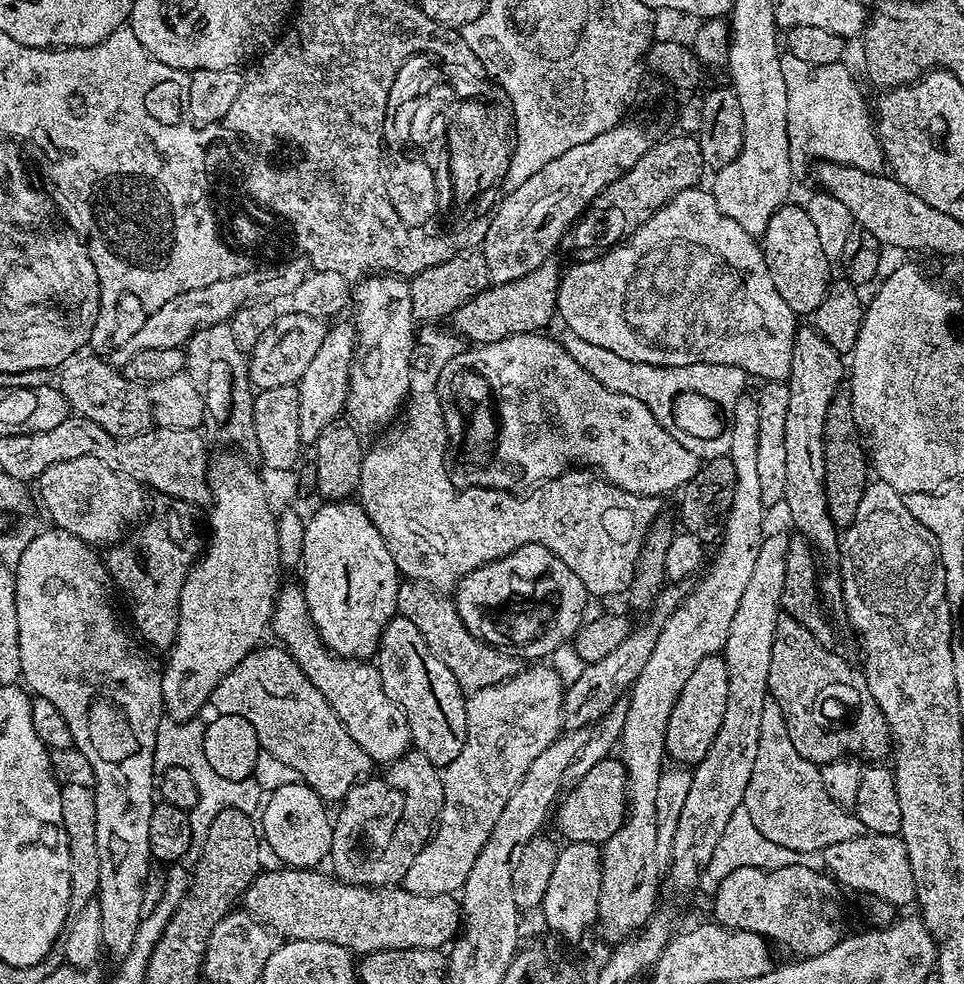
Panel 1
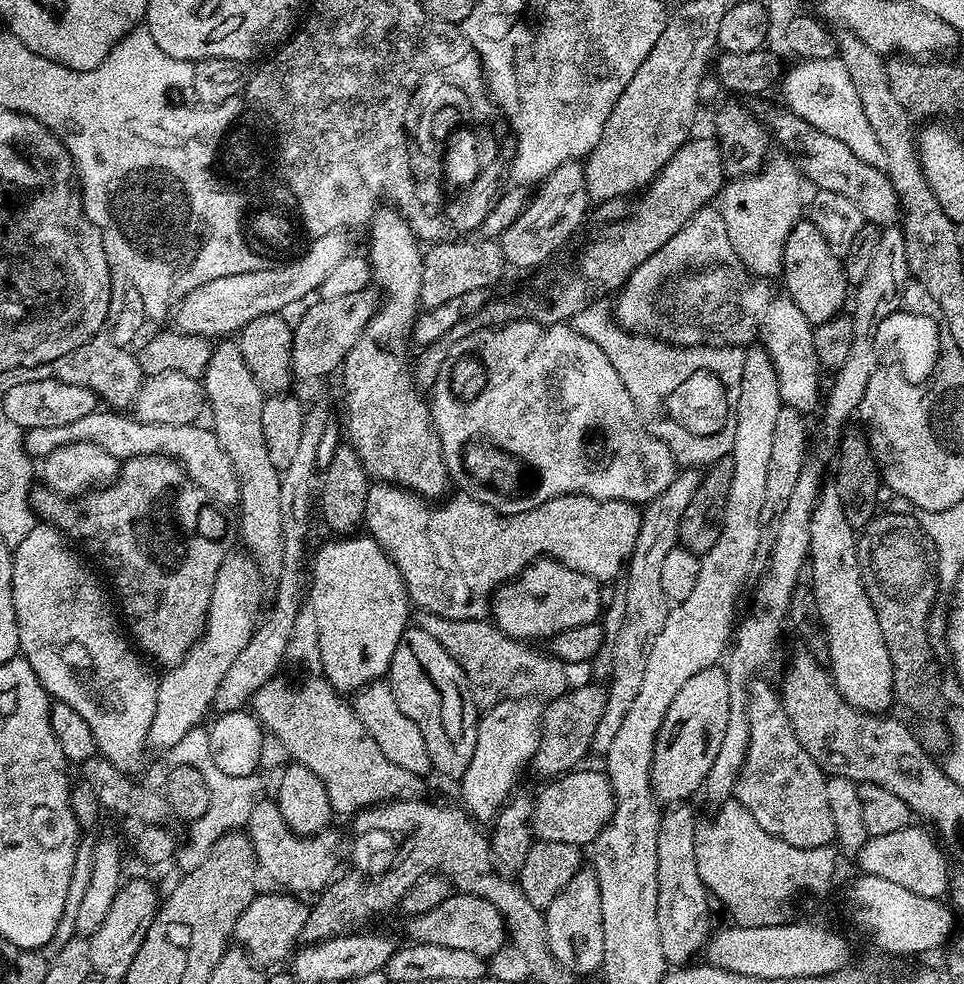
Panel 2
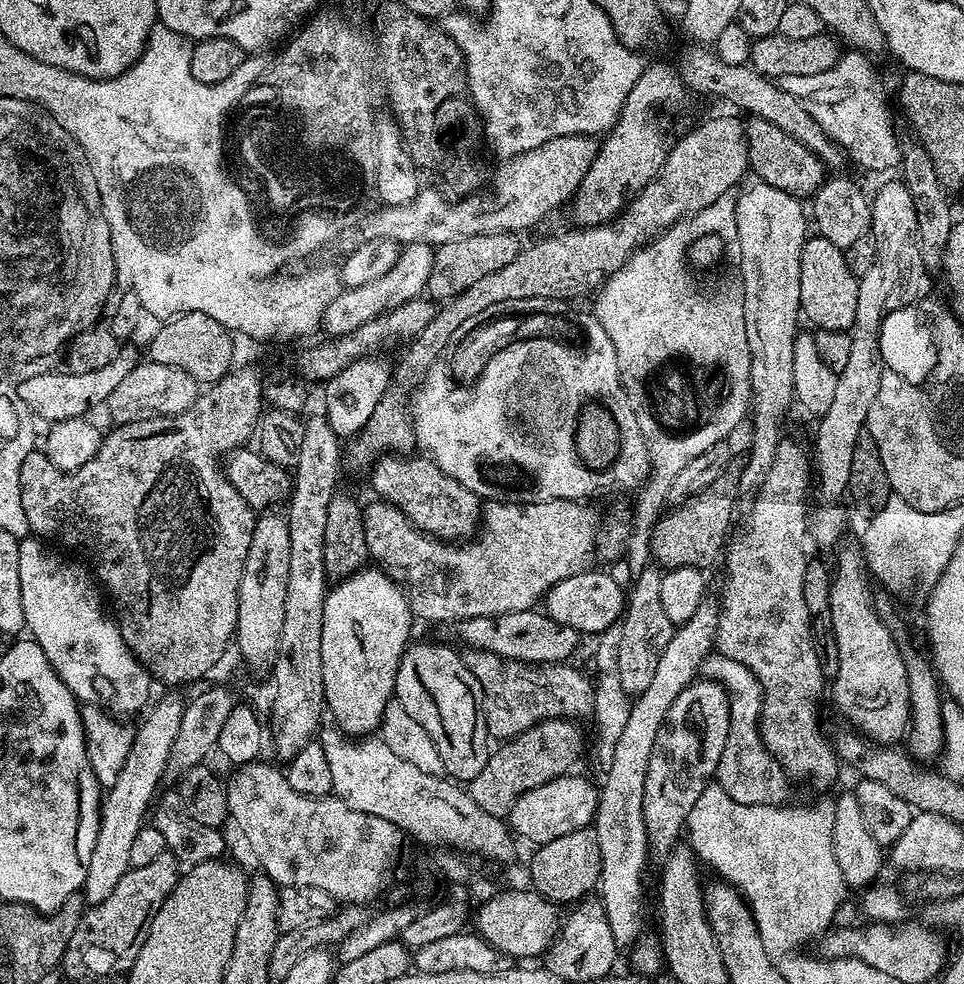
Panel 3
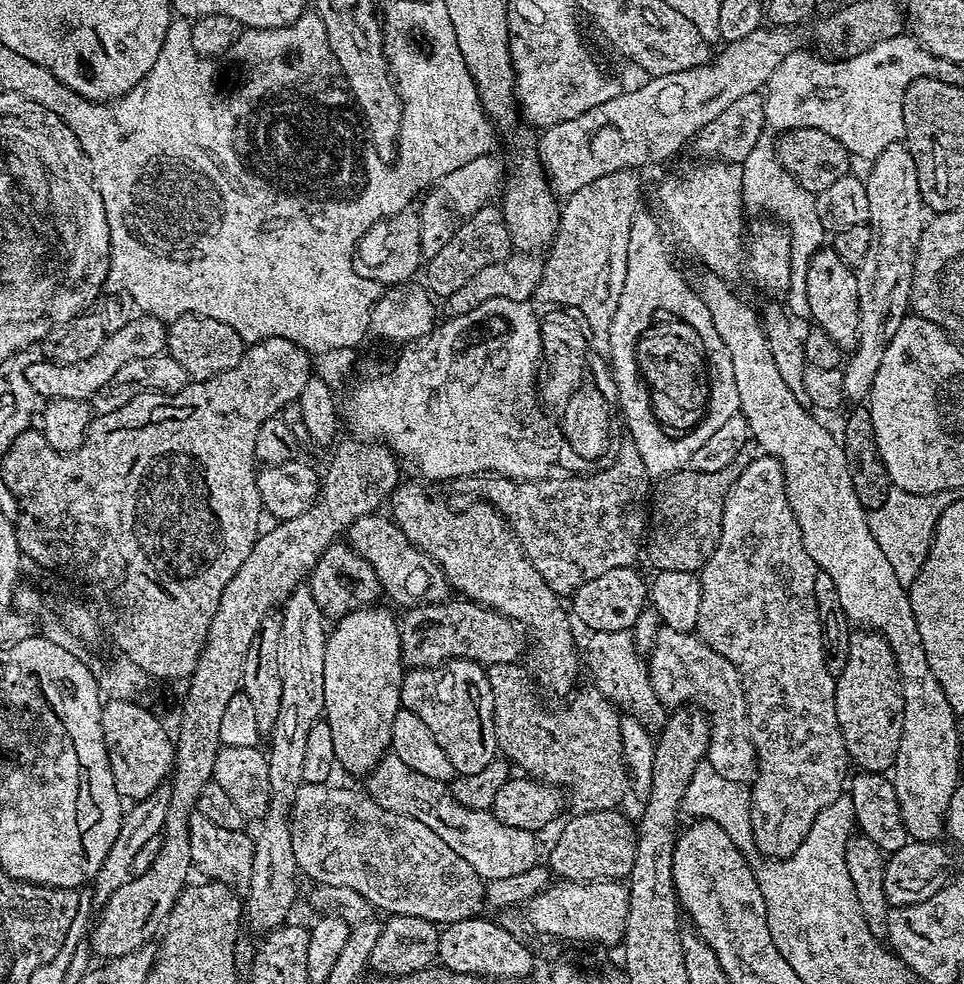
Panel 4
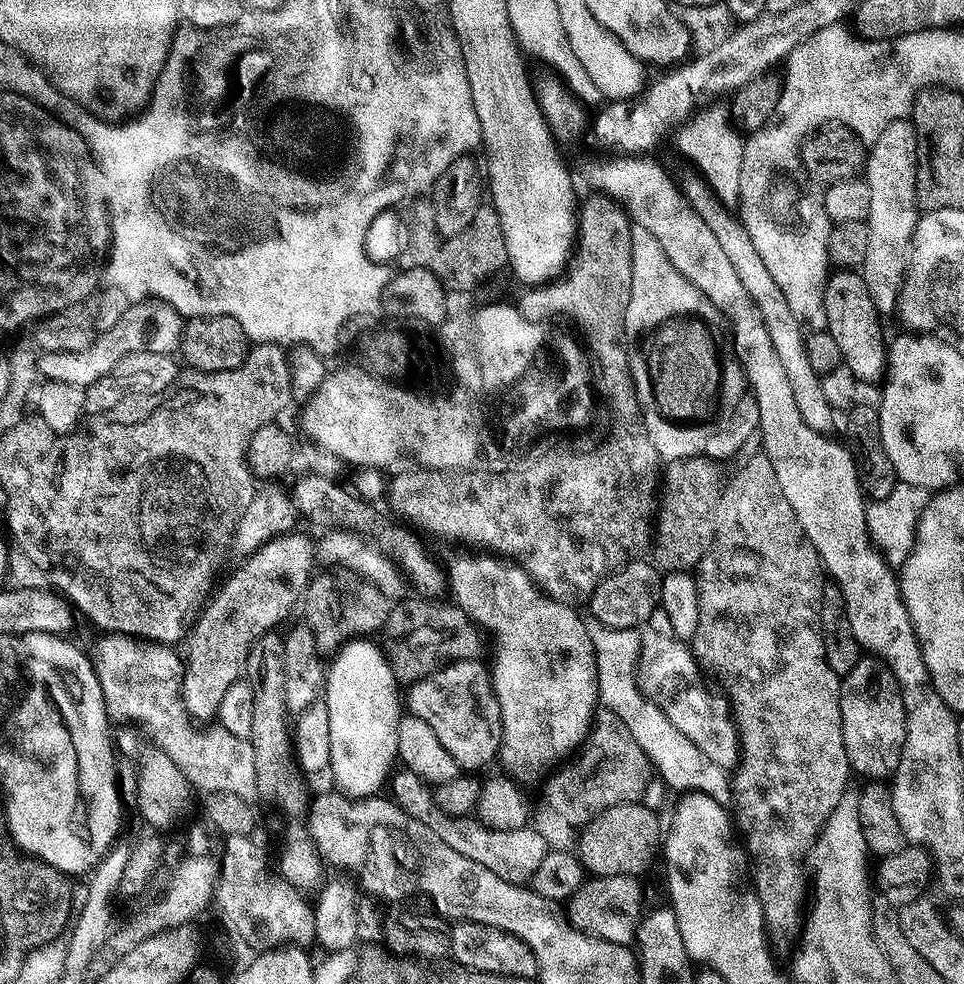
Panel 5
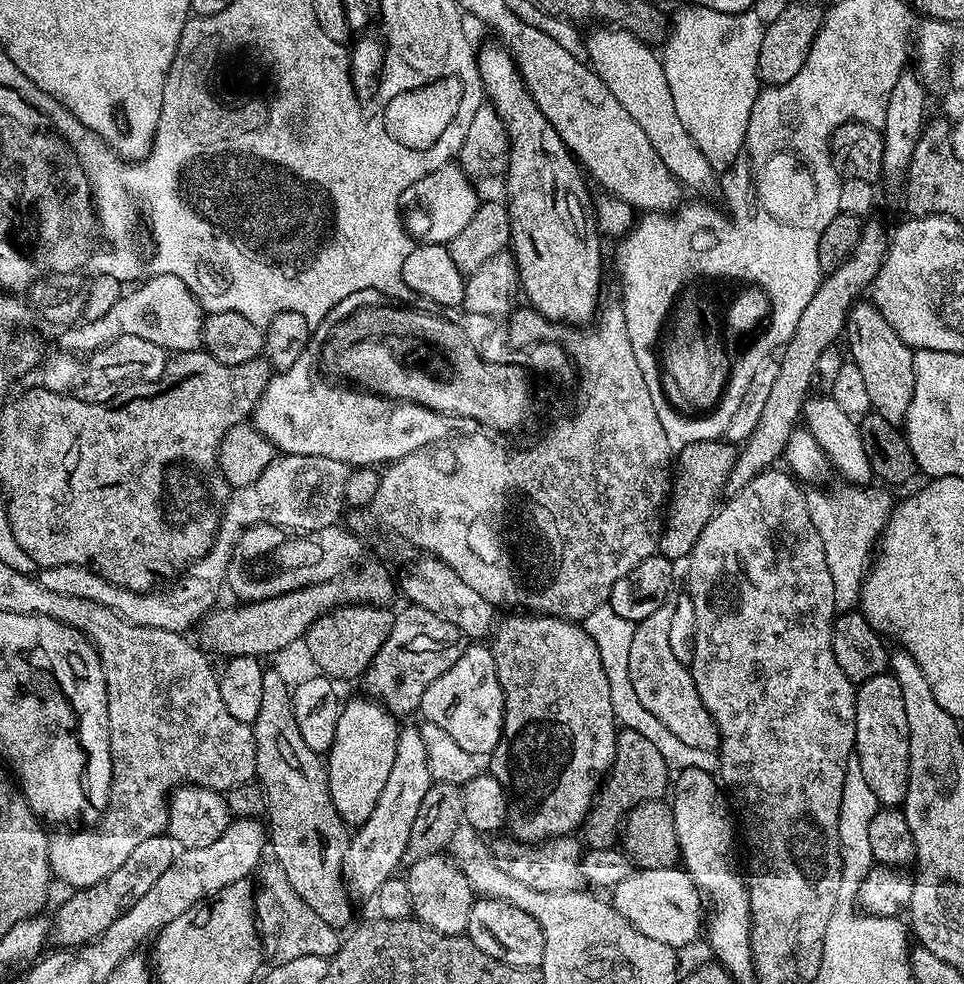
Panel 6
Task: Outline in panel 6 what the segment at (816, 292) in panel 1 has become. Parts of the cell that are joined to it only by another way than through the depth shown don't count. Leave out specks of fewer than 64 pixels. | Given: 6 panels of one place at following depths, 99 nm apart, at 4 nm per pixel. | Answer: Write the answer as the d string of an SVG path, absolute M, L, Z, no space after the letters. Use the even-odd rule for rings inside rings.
M856 302L848 311L848 321L844 325L843 339L848 339L847 355L851 363L858 366L870 394L871 411L878 413L886 422L903 425L910 410L910 398L914 396L914 355L913 349L894 334L890 322L871 302Z

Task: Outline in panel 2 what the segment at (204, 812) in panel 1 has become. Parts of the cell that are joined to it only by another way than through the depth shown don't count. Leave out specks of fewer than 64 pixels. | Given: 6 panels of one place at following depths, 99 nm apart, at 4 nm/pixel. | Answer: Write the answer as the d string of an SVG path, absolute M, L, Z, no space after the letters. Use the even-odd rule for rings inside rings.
M197 726L194 730L190 730L190 734L185 734L174 747L168 749L166 759L169 760L167 763L172 766L177 764L194 766L198 774L206 778L206 786L210 790L210 807L206 809L206 814L202 814L202 818L193 820L187 825L186 842L183 841L177 849L176 863L178 862L179 871L185 873L194 870L202 859L206 858L210 847L214 846L218 838L228 832L243 829L247 825L248 812L257 799L256 791L260 788L260 780L259 775L256 774L251 776L222 774L222 770L214 766L214 754L210 754L208 728L204 726Z

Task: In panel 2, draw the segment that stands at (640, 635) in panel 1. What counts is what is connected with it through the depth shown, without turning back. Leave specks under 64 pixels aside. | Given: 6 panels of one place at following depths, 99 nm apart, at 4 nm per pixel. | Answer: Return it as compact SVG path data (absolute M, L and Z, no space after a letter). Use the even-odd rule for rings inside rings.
M591 682L582 687L569 689L558 699L549 701L542 710L542 745L530 761L531 768L544 776L555 778L575 769L592 747L595 727L605 710L607 689Z

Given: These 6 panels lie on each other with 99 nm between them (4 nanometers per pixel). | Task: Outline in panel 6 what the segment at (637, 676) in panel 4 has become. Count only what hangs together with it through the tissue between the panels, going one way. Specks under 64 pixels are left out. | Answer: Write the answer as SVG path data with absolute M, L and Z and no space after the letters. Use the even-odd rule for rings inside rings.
M605 602L601 608L596 608L589 616L584 617L582 627L586 634L598 646L598 654L602 658L602 666L606 670L606 682L610 682L610 702L616 715L617 725L634 730L642 734L642 738L648 739L658 749L658 754L667 762L669 769L679 770L681 768L697 768L715 773L718 768L718 756L715 751L707 752L698 750L698 746L686 746L682 738L677 738L675 734L670 734L642 702L638 702L638 694L634 694L634 686L630 682L630 642L634 642L634 630L636 624L633 621L614 614L614 610Z

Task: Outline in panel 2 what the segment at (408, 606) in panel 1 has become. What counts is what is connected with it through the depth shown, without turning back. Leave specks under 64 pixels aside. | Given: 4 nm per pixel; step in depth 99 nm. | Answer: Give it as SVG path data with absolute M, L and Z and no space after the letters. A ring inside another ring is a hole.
M421 611L418 627L426 630L462 666L468 679L468 685L477 705L481 709L493 708L499 700L526 700L535 698L540 702L558 699L568 692L569 685L564 669L564 661L547 651L535 652L535 647L505 636L499 628L487 619L451 620L442 618L437 613Z

